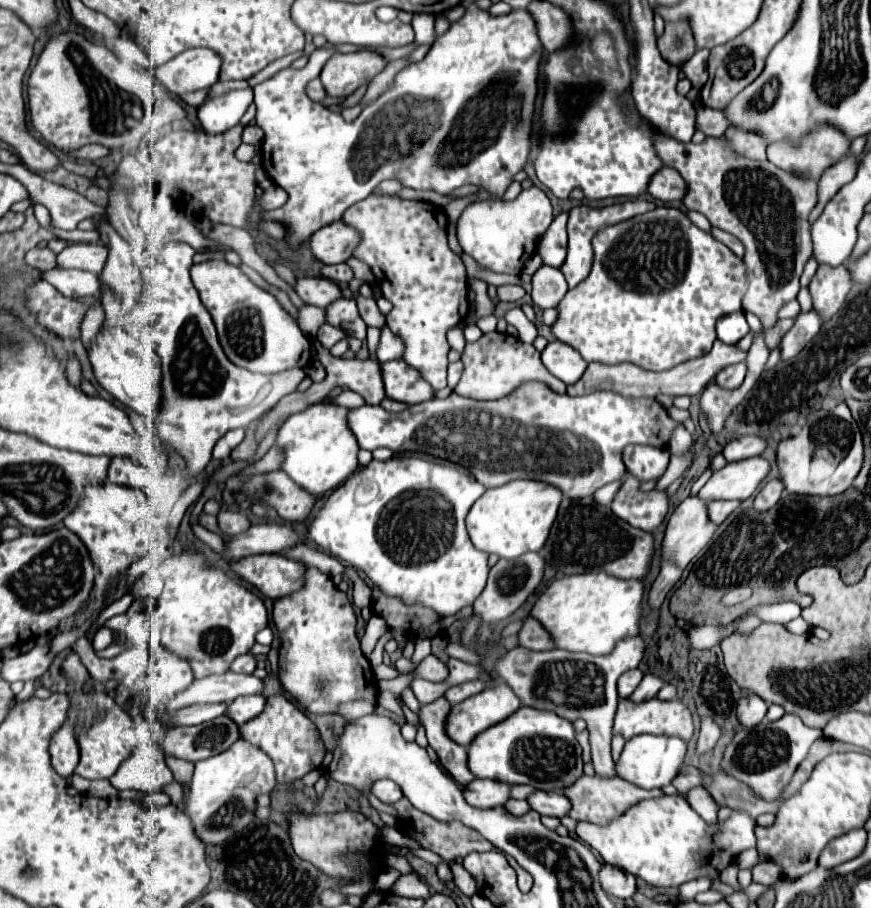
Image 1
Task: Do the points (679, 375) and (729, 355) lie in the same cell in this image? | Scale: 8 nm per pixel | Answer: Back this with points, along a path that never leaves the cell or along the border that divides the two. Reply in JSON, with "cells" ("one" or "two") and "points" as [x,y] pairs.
{"cells":"one","points":[[708,365]]}

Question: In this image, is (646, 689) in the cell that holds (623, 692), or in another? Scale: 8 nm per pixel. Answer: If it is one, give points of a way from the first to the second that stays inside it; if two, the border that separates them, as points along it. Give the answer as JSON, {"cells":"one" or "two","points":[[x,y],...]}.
{"cells":"two","points":[[628,699],[628,696],[632,695],[632,692],[638,687],[638,684],[640,684],[642,678],[645,675]]}

